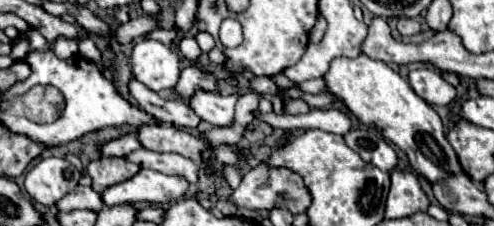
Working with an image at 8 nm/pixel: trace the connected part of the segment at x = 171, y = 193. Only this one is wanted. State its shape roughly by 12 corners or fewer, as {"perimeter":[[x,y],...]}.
{"perimeter":[[141,169],[107,187],[107,207],[169,205],[185,195],[189,181]]}

